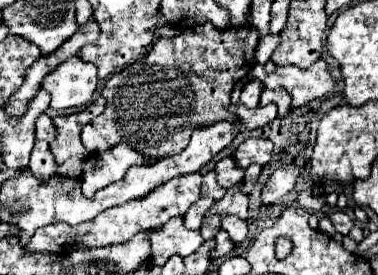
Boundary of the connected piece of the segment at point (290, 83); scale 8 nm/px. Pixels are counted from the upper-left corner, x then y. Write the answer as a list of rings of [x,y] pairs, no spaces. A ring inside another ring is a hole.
[[[323,58],[305,70],[299,66],[281,68],[279,84],[291,94],[293,108],[299,108],[315,98],[321,98],[335,88],[335,82]]]

